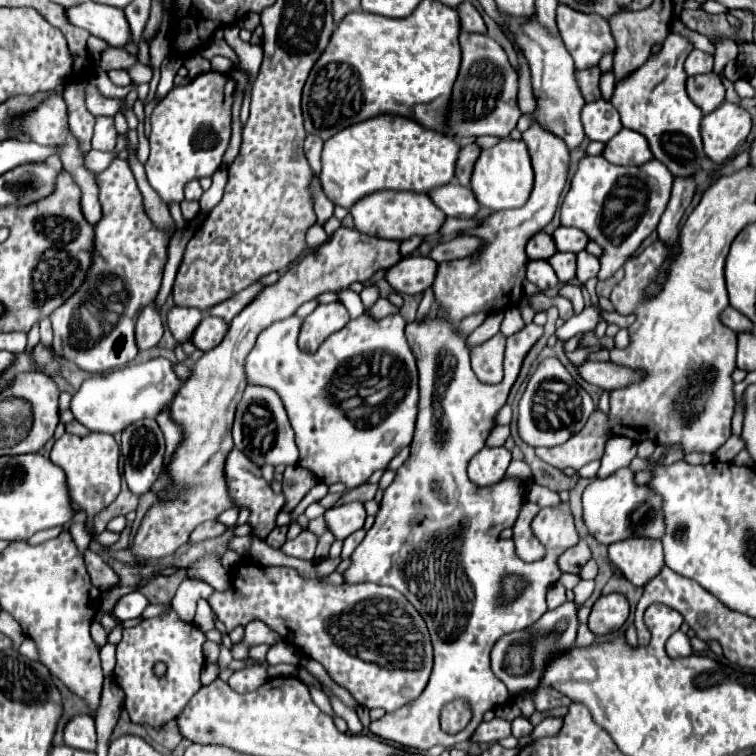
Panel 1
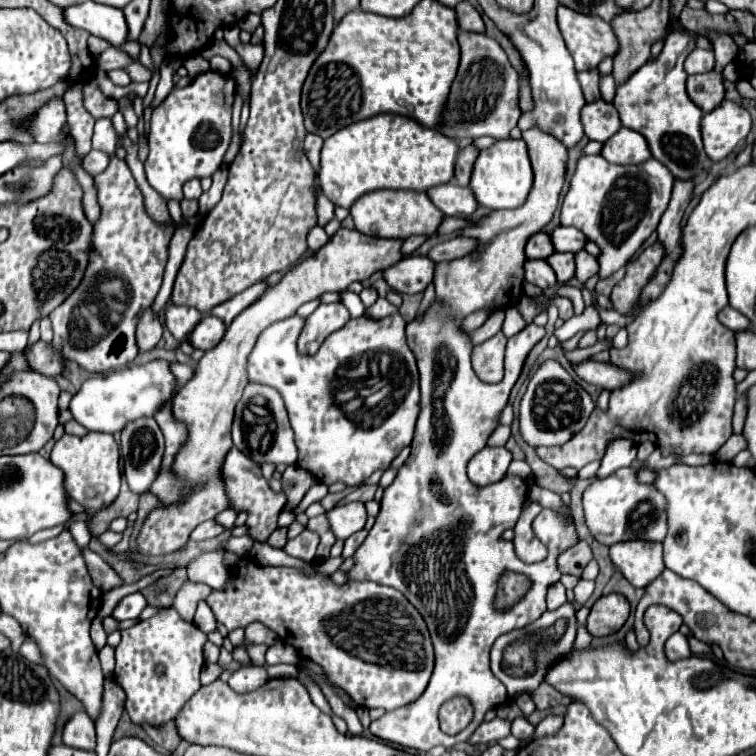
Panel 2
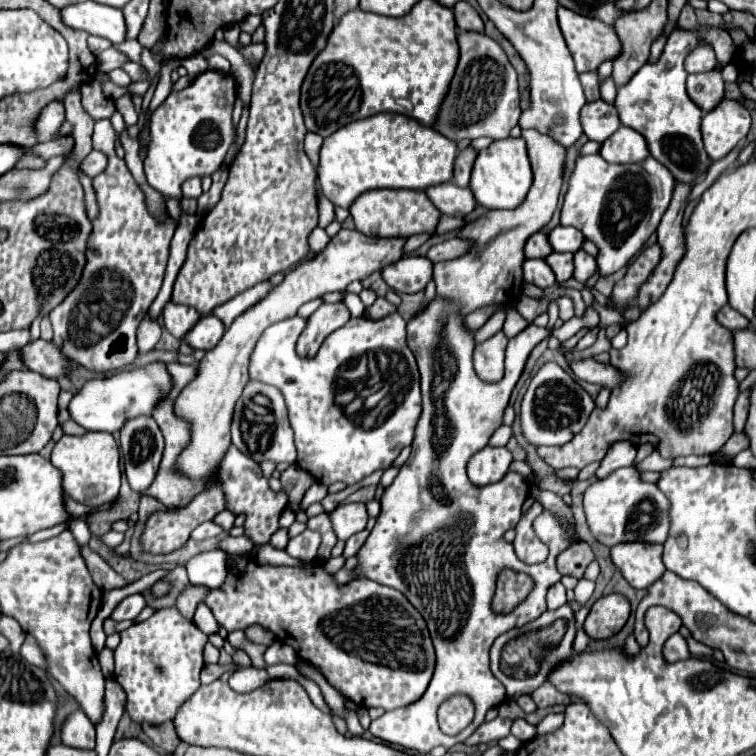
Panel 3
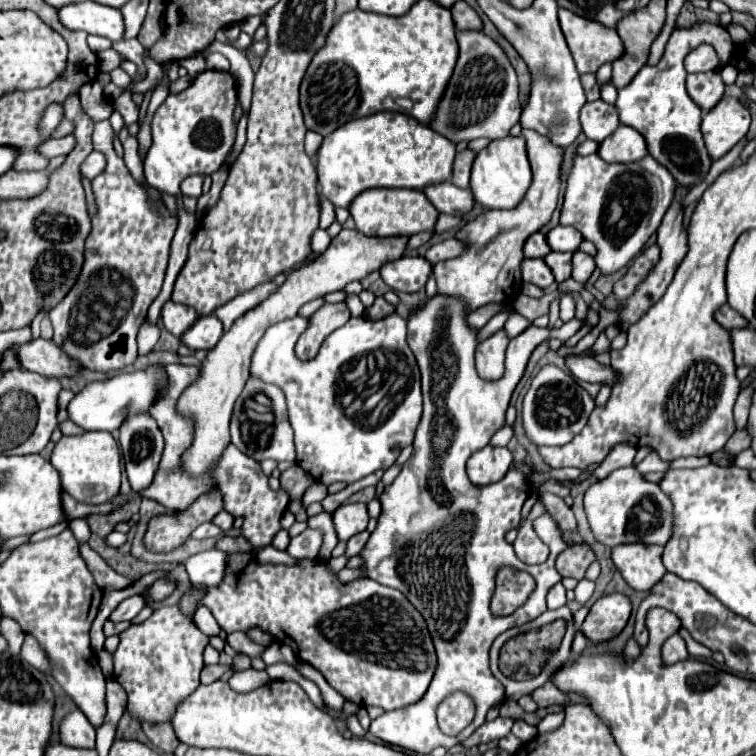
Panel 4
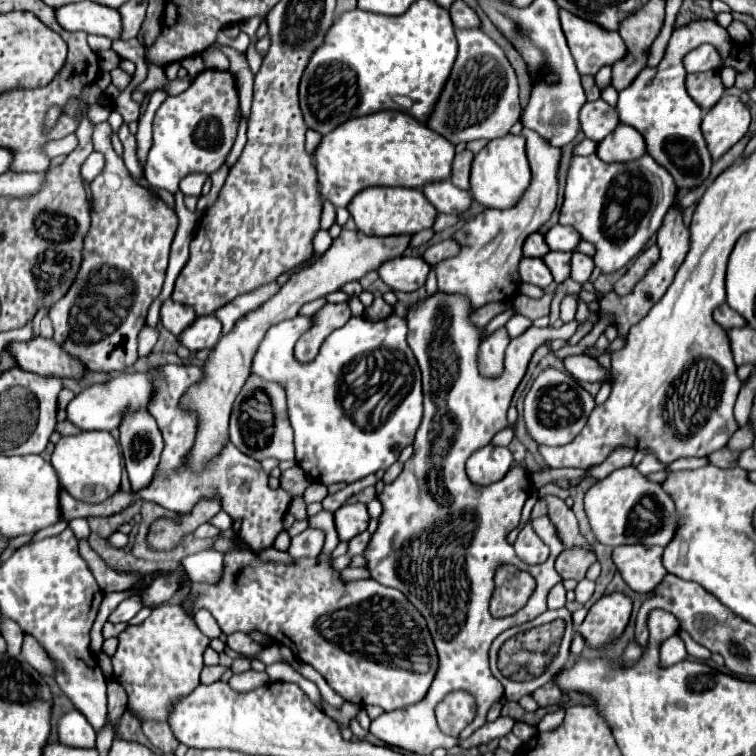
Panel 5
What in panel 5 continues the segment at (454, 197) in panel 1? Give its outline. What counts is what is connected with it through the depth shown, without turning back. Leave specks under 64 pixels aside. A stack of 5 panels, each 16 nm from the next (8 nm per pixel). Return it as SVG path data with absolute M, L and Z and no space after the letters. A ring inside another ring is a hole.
M450 180L444 184L428 184L424 186L424 196L434 204L438 212L444 214L464 214L472 206L472 196L468 190L456 188Z

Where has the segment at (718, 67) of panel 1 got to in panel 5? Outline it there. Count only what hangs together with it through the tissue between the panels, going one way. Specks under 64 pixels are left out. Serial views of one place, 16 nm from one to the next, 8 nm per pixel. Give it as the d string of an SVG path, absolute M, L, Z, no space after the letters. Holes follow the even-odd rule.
M704 20L704 22L694 22L690 26L674 28L660 64L656 68L646 66L632 80L628 88L618 92L618 104L616 104L620 122L636 128L644 136L648 154L672 174L678 188L686 188L686 190L702 184L708 178L710 168L712 168L712 158L706 150L706 142L700 132L702 110L688 96L686 86L684 86L687 72L682 64L684 56L704 42L714 44L722 58L730 56L732 38L726 32L726 28L722 28L720 24Z

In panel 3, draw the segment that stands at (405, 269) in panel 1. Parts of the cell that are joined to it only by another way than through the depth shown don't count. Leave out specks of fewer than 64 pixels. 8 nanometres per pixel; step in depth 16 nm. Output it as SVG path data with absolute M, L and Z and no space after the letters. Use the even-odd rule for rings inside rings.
M404 256L382 270L382 278L394 292L416 294L432 280L434 264L424 256Z

